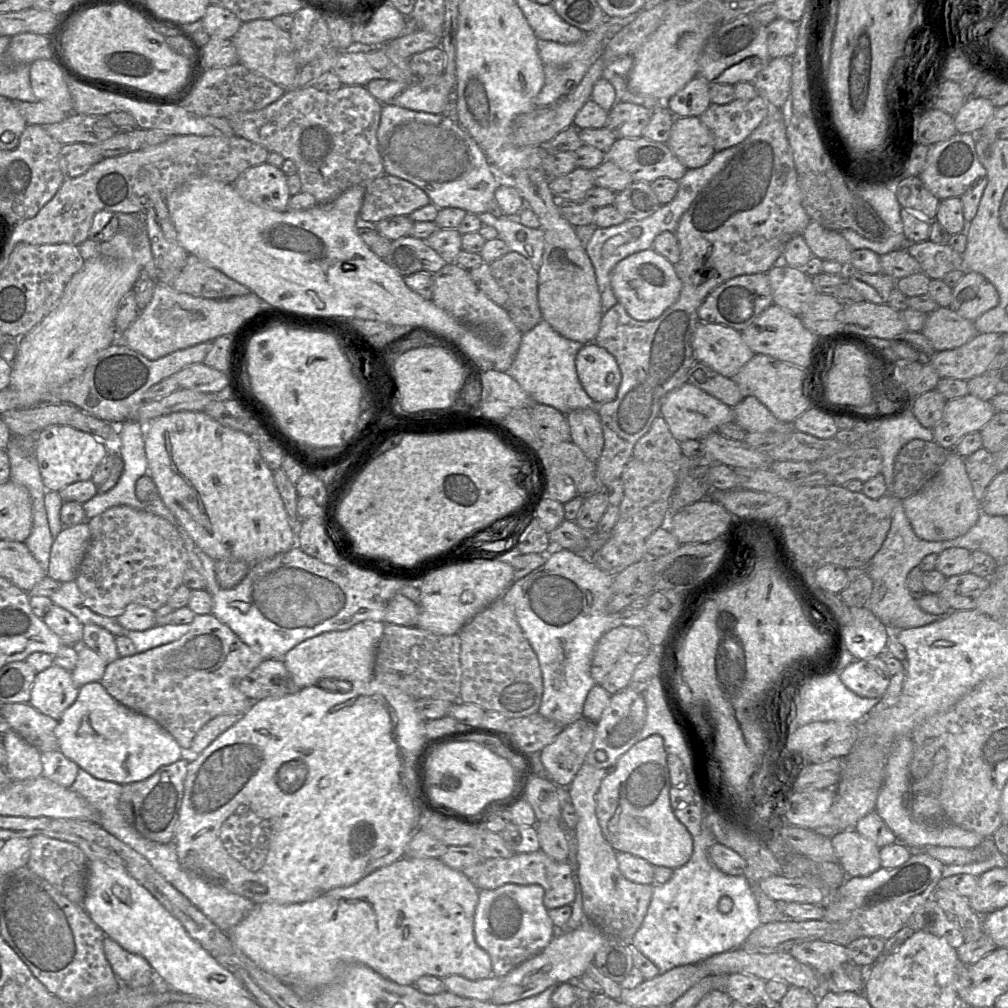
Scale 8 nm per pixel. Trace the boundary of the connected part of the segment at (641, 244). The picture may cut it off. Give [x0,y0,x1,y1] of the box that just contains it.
[575,146,737,313]

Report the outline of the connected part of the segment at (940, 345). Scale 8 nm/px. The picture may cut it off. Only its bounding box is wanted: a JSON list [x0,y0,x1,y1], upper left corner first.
[921,307,978,352]

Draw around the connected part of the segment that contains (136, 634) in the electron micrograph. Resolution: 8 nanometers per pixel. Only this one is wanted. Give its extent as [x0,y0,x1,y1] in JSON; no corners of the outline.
[124,624,190,653]

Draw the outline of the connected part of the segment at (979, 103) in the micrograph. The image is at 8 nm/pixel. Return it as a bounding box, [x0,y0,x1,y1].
[954,97,996,133]

